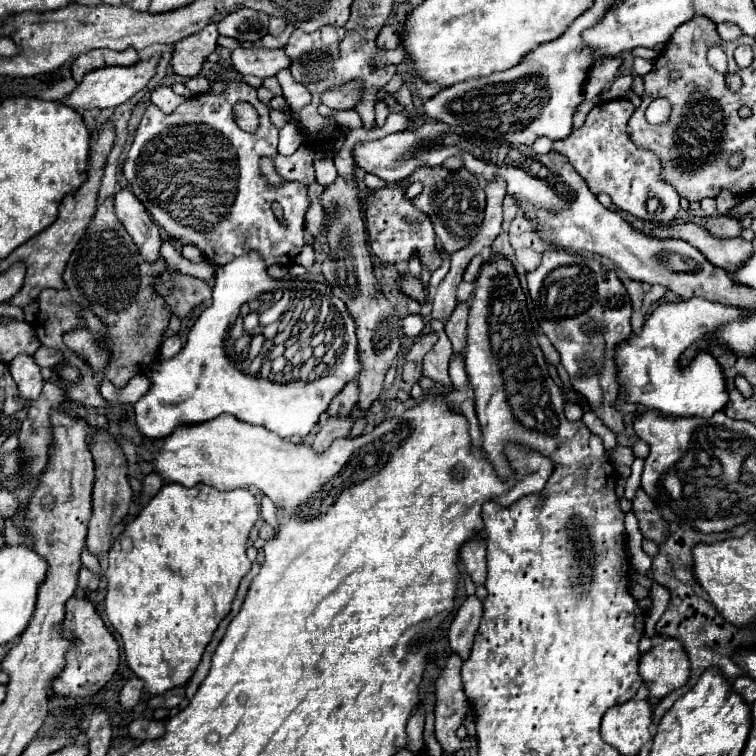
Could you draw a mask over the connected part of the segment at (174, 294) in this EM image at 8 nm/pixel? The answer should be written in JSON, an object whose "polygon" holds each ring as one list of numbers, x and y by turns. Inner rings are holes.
{"polygon":[[164,270,164,274,156,278,156,284,154,284,156,292,164,296,168,308,180,318,184,318,194,306,210,300,212,286,214,286,214,280,206,282,200,278,192,278,192,276,168,272,168,270]]}

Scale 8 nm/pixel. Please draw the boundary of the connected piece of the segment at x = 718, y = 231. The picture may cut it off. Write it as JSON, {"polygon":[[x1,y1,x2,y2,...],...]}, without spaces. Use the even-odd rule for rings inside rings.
{"polygon":[[714,216,706,222,708,232,712,232,714,236,724,236,724,238,734,238,742,234,742,222,730,216]]}

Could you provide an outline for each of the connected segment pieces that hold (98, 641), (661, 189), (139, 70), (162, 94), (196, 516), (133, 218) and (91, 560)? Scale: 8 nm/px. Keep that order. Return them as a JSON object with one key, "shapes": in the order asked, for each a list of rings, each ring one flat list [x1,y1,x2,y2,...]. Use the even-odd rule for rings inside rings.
{"shapes":[[[72,596,66,602,66,616,62,622,62,636,72,642,68,648,64,660,62,672,52,680,52,690,58,696,70,696,70,698,88,698,94,696,116,672,118,660,120,660,120,648,112,632,102,622,100,614,96,612,96,606,84,598,84,596]],[[626,98,600,102,590,110,582,128,574,128,566,140,554,142,554,150,570,160,594,194,608,194,618,208,638,218,668,224,680,212,680,196,672,184,660,178,660,160,650,150,642,150,630,140,626,126,634,110,634,104],[650,196,660,200,660,208,654,214,648,214,646,210,646,200]],[[156,52,150,60,142,62,138,60,134,66,106,66,106,68,100,68,100,70,94,70,94,72,88,72,84,76,84,80,76,86,76,90,66,98,62,100,66,106,82,112,84,108,98,108,98,110,104,110,104,108,116,108,120,106,122,102,130,100,136,92,140,92,148,82,150,78,156,74,156,66,158,66,158,60,160,60,160,52]],[[160,86,152,92,152,104,156,104,158,108,162,108,162,112,170,114,176,106,180,106,186,98,178,96,171,87]],[[170,482,116,538,106,568,106,614,110,624,120,632,128,666,144,680,144,690,148,694,158,696,166,690,184,686,196,672,218,624,232,610,240,580,250,572,246,542,258,516,258,502,246,488,220,492,204,484,186,488]],[[122,188,116,196,116,216,124,224,126,232,132,236,134,244,138,246,142,258,146,262,156,262,160,258,162,236,160,228,154,226,154,220,142,206,142,202,126,188]],[[86,547,82,550,81,562,84,567,88,568,95,574,98,574,100,579,104,579,104,571,102,570,98,559,93,556]]]}

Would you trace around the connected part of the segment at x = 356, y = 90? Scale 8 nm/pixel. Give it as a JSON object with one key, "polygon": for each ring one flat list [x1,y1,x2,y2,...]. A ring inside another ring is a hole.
{"polygon":[[358,80,348,82,348,84,340,86,340,88,328,88,322,94,322,104,332,108,334,112,354,110,362,102,362,90,364,90,364,84,358,82]]}

